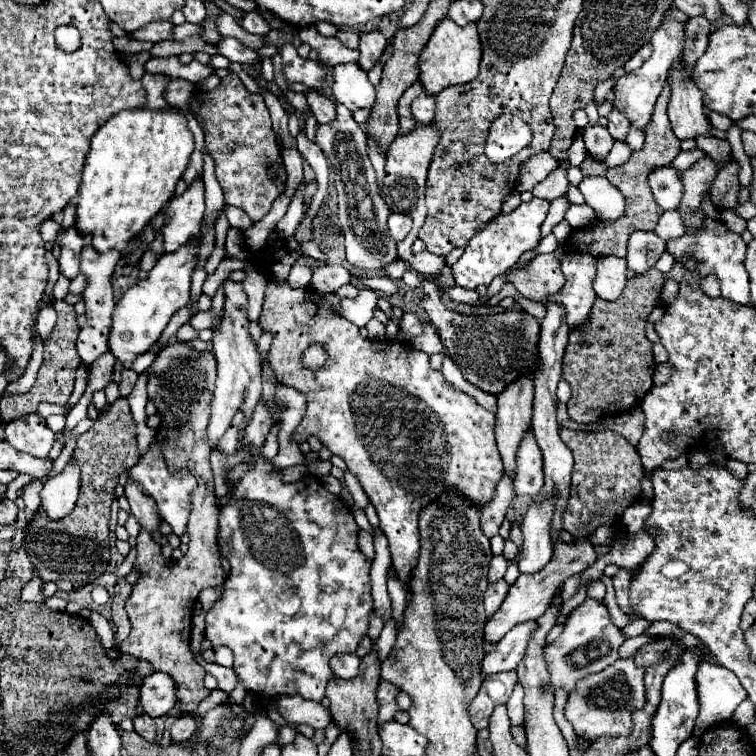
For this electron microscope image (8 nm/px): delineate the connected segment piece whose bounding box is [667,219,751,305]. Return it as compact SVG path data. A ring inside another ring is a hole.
M707 219L707 225L699 231L699 233L689 233L689 235L683 235L679 239L671 239L667 243L667 251L671 251L675 255L675 265L669 273L671 279L675 281L681 281L681 277L685 275L685 269L681 265L681 255L683 253L693 253L693 257L699 261L697 263L697 271L701 277L707 277L707 275L717 275L719 281L721 281L721 291L723 291L723 297L729 299L729 301L735 301L739 305L751 305L751 297L749 297L749 277L747 277L747 271L745 271L745 241L741 239L739 233L733 233L729 231L721 221L713 221L713 219Z

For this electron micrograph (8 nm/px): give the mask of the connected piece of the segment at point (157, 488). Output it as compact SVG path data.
M157 429L155 431L155 439L149 445L149 449L145 451L145 455L139 459L137 465L133 465L129 469L129 481L137 483L141 493L151 497L157 503L161 519L165 519L171 525L171 529L173 529L173 533L177 537L183 537L185 531L187 531L187 519L189 519L189 509L191 509L191 495L193 495L195 487L197 487L197 479L193 477L193 473L187 467L181 469L181 471L175 471L175 473L169 471L169 467L165 463L165 457L161 453L161 445L165 445L167 441L169 441L167 431Z

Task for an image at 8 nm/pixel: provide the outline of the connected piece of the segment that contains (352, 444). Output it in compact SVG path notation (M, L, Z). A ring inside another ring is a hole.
M269 279L259 325L263 331L273 333L269 365L275 371L277 381L307 395L307 413L295 429L293 441L303 443L309 437L317 437L323 447L347 463L347 469L359 479L363 491L377 509L399 579L409 585L419 559L419 511L451 489L477 509L493 499L495 487L503 475L503 463L499 461L493 435L495 415L483 409L467 393L455 389L441 371L431 369L427 353L417 351L407 341L369 341L361 337L357 325L327 309L323 297L311 289L291 289L287 281L273 283L273 279ZM315 343L327 351L329 359L319 369L305 369L301 361L303 351Z

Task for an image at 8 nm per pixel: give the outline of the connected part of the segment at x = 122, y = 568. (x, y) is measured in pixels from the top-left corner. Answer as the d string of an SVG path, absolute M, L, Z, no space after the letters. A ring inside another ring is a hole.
M133 549L133 551L131 551L131 553L127 555L127 557L125 557L125 561L123 561L121 565L119 565L119 569L117 569L117 573L115 573L115 575L117 575L117 581L119 581L119 579L123 579L125 575L129 575L129 573L131 573L131 569L133 569L133 561L135 561L135 557L137 557L137 551Z

